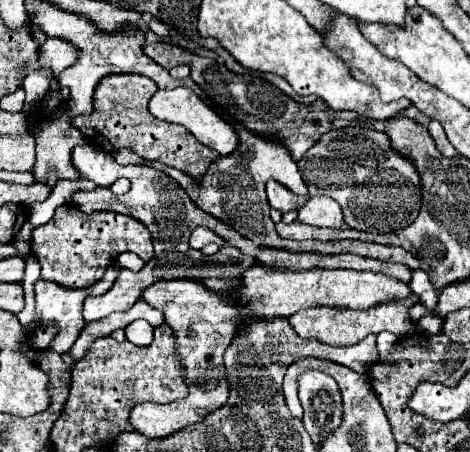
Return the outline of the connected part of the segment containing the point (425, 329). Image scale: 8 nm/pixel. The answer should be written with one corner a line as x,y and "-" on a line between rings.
426,313
424,317
420,317
418,325
420,325
420,331
424,335
438,335
442,331
442,323
444,319
438,317
438,315
432,315
432,313

